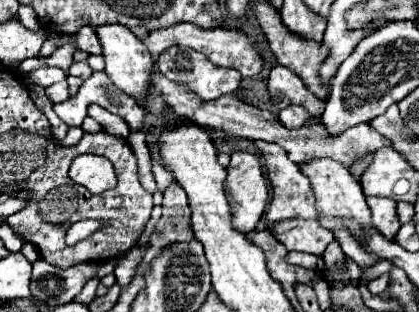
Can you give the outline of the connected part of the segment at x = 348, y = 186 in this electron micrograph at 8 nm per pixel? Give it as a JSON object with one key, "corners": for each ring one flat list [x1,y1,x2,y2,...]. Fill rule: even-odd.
{"corners":[[311,158,309,162,299,164,299,168,301,168,301,172,311,180,311,184,313,184,315,198,317,198,317,210,323,214,321,226,329,228,329,230,335,234,335,238,339,240,343,252,345,252,349,258,353,258,363,270,365,270,367,266,371,266,373,262,377,262,379,258,373,256,373,254,369,254,369,252,365,252,365,250,357,244,357,240,347,232,347,228,345,228,339,220,335,220,335,218,355,218,357,222,371,226,371,212,369,212,369,206,367,206,367,202,365,202,365,194,363,194,359,182,357,182,357,180,353,178,353,174,349,172,349,168,343,166,341,162,331,160,331,158]]}

